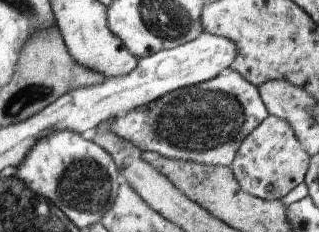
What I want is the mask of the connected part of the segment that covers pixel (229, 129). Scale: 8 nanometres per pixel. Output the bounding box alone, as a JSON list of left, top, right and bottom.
[112,69,269,166]

